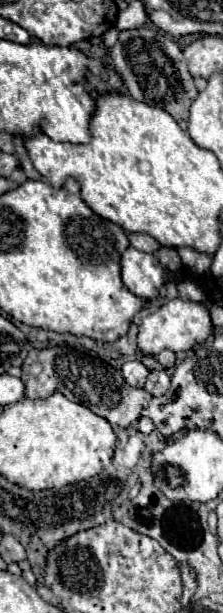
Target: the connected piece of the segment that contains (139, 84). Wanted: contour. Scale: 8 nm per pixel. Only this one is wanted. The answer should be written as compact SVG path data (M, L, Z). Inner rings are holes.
M149 28L123 30L119 34L117 44L111 48L111 62L125 80L129 94L133 94L137 102L145 102L149 106L161 106L161 110L171 114L177 122L189 118L191 104L199 92L195 88L193 76L187 70L183 52L173 40Z

